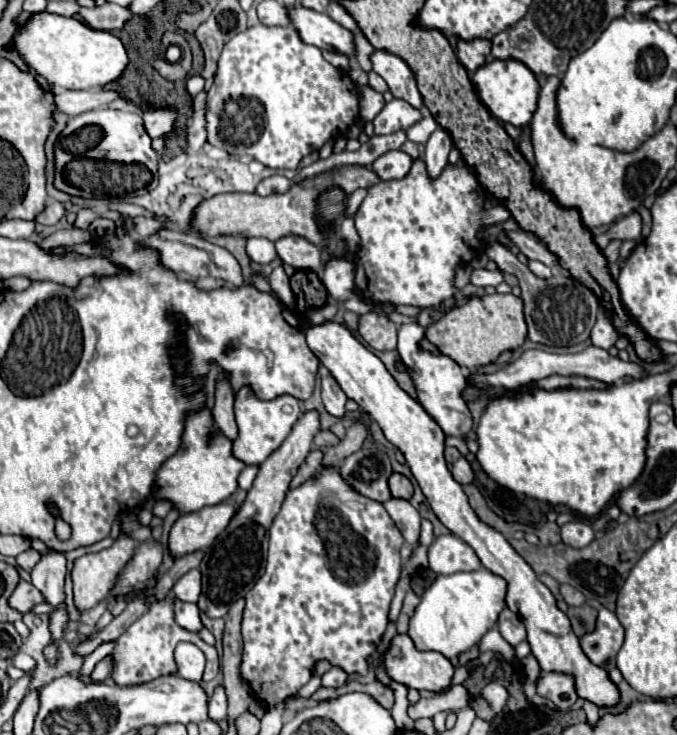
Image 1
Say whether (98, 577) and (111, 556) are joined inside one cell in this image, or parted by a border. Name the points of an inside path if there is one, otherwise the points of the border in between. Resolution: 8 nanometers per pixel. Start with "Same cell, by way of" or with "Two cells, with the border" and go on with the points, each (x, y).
Same cell, by way of (106, 570)

